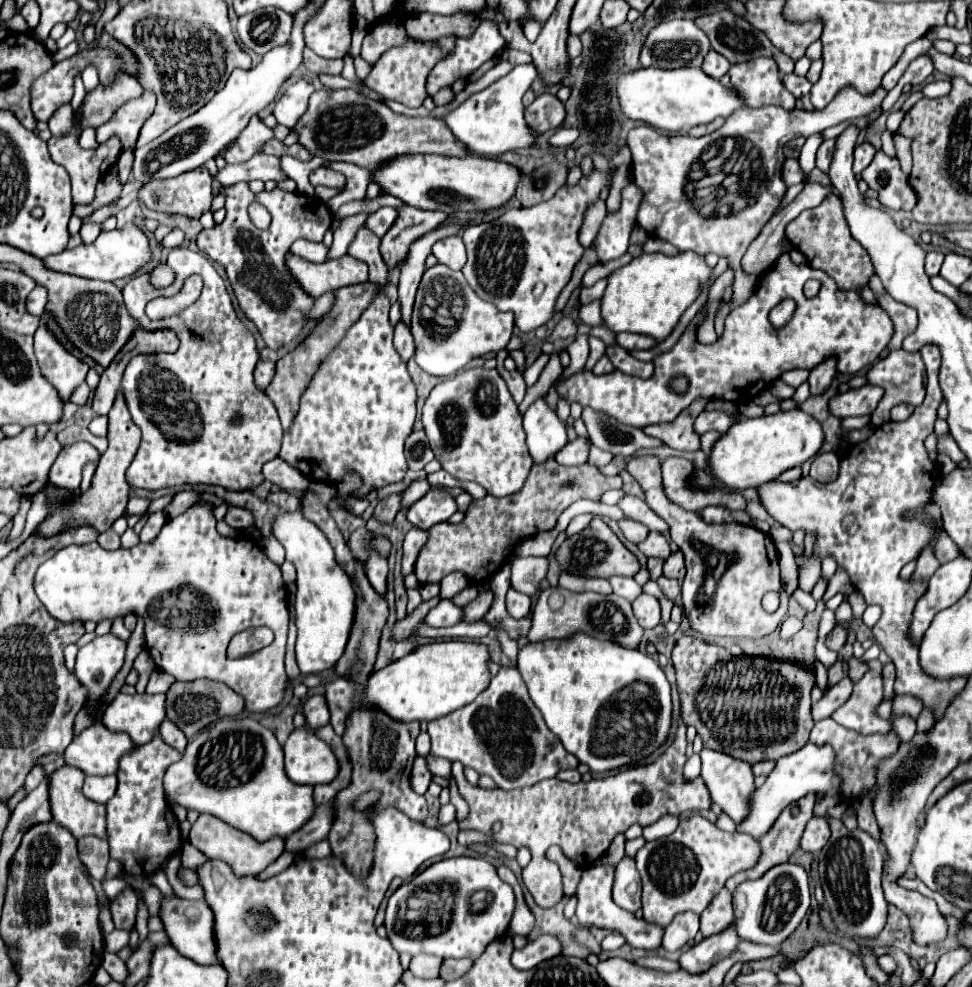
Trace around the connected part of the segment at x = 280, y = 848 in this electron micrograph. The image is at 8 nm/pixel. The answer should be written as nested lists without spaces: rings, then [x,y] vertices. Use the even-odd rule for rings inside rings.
[[[200,814],[198,816],[198,820],[190,828],[188,840],[190,840],[190,844],[194,848],[198,848],[208,858],[226,860],[232,866],[232,870],[236,870],[236,874],[240,874],[240,876],[260,874],[266,866],[270,866],[284,852],[284,838],[274,836],[274,838],[270,838],[266,842],[258,842],[250,834],[246,834],[246,832],[242,832],[238,828],[232,828],[230,824],[214,818],[212,814]]]

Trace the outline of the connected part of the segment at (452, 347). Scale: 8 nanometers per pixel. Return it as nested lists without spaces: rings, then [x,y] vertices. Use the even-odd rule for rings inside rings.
[[[436,264],[424,272],[414,302],[410,332],[416,344],[414,360],[430,376],[454,376],[472,358],[480,358],[488,352],[500,352],[506,348],[512,328],[512,314],[500,312],[496,306],[478,298],[462,272],[448,270],[442,264]]]

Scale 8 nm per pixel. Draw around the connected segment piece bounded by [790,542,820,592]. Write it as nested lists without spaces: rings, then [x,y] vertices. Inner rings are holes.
[[[790,542],[790,546],[792,546],[792,552],[802,558],[802,562],[800,562],[800,588],[804,592],[810,592],[820,578],[820,558],[806,554],[806,550],[796,546],[794,542]]]

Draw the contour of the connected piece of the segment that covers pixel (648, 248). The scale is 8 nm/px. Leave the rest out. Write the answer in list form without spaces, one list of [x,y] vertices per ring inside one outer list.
[[[650,238],[645,243],[643,250],[645,253],[656,253],[660,252],[668,256],[675,256],[679,253],[679,250],[672,244],[660,240],[659,238]]]

